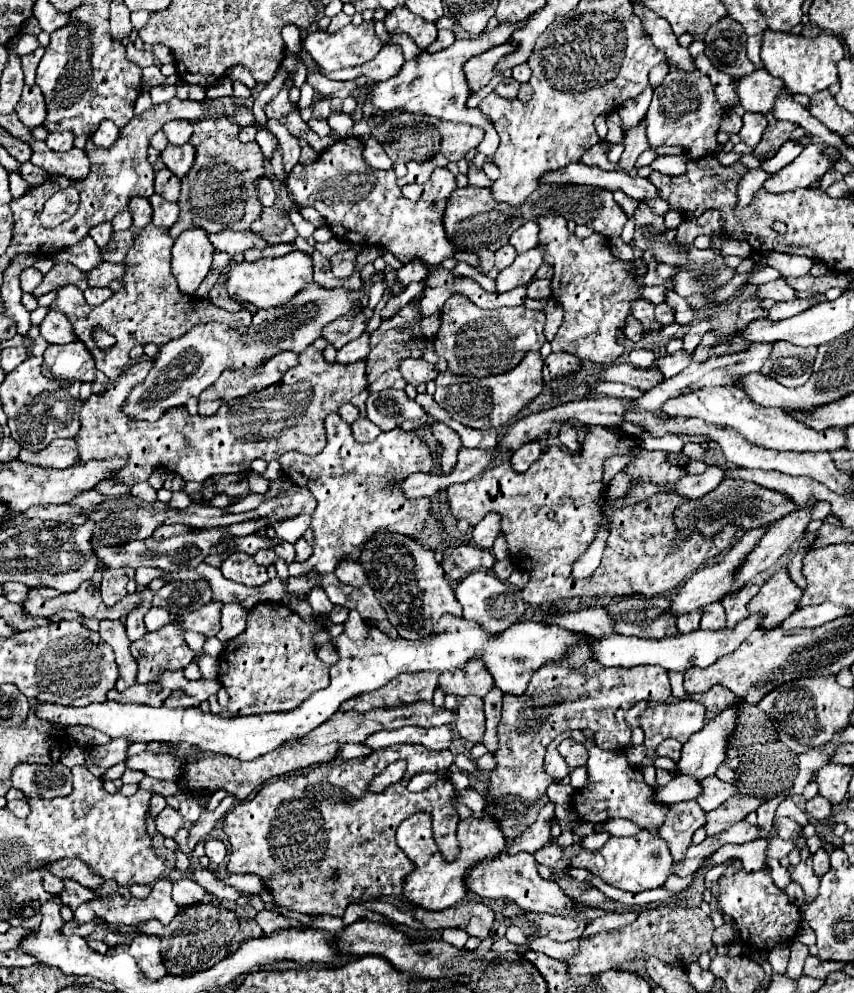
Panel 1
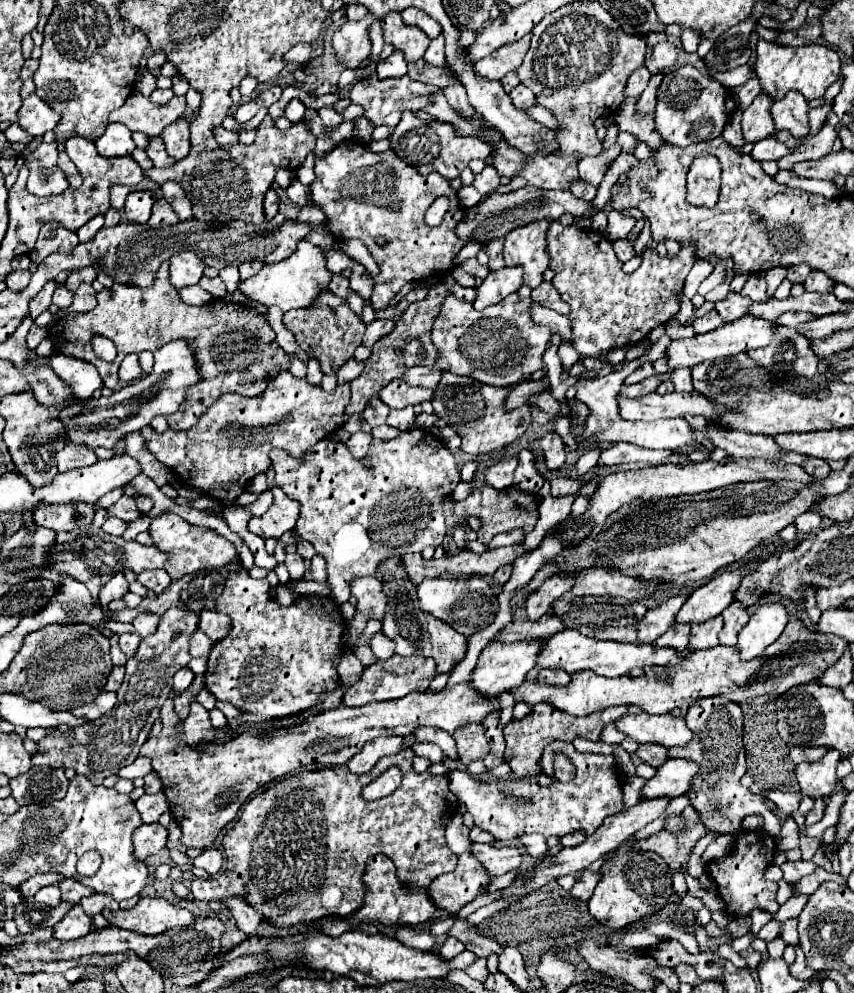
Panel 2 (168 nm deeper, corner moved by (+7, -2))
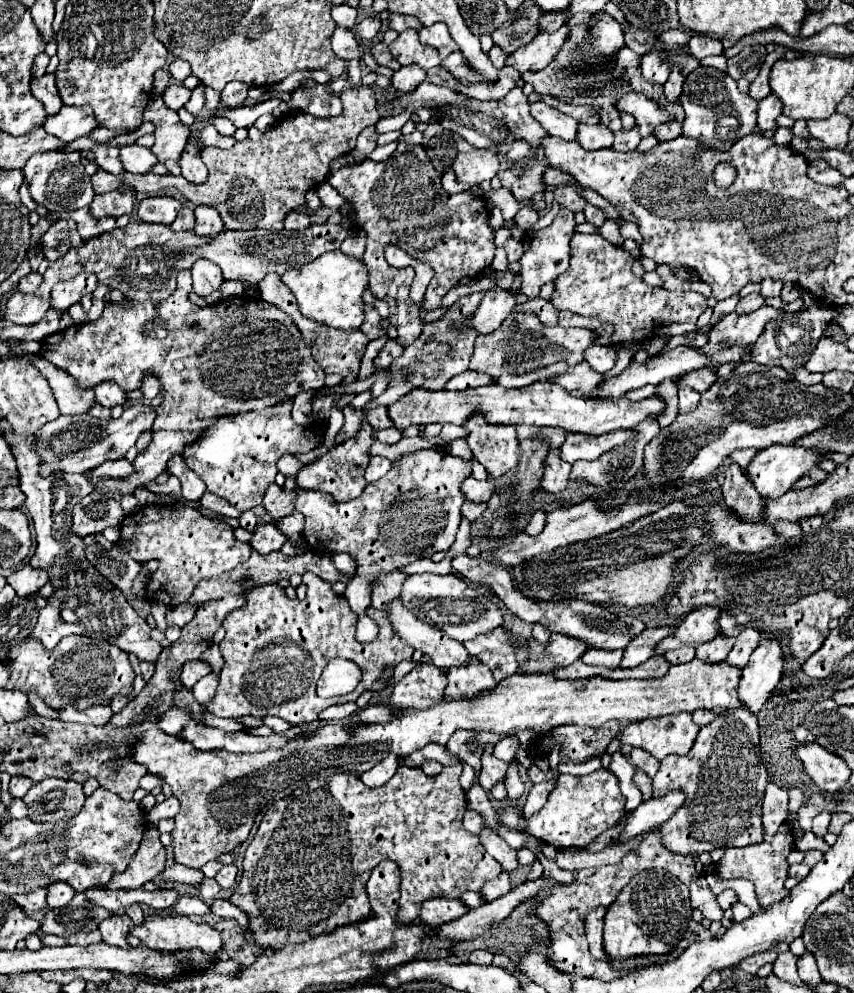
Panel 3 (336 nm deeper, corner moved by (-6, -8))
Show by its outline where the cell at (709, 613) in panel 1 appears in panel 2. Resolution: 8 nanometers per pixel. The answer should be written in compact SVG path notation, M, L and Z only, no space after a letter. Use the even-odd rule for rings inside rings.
M716 616L702 624L692 624L688 650L704 650L718 644L718 632L722 630L722 616Z

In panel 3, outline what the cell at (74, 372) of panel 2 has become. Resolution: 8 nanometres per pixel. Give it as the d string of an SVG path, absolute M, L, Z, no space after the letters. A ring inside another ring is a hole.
M103 382L103 384L95 386L95 396L97 396L97 402L105 408L123 406L127 402L127 392L121 386L117 386L115 382Z

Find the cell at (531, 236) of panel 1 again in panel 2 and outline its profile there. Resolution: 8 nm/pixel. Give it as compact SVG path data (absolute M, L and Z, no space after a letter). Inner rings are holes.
M548 220L516 228L504 238L504 260L506 266L520 264L524 268L524 284L530 288L540 286L542 272L548 268L546 252L546 230Z

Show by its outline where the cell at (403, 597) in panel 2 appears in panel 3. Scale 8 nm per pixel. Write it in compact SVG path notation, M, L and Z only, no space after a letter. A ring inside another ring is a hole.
M471 656L469 666L461 668L449 668L447 676L447 700L471 700L475 696L481 696L483 692L489 692L497 686L491 670L481 664L475 656Z

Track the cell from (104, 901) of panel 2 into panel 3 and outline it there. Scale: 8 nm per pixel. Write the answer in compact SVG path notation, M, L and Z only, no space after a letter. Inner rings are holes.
M111 916L101 922L99 932L103 936L103 942L109 946L121 946L127 948L127 934L133 928L133 922L129 916Z

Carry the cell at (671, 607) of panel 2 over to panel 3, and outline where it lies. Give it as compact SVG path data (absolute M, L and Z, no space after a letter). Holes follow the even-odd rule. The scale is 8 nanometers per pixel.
M655 628L655 630L643 630L637 638L629 642L629 648L625 648L625 660L621 660L621 668L635 668L649 660L655 654L655 644L669 636L675 628Z

